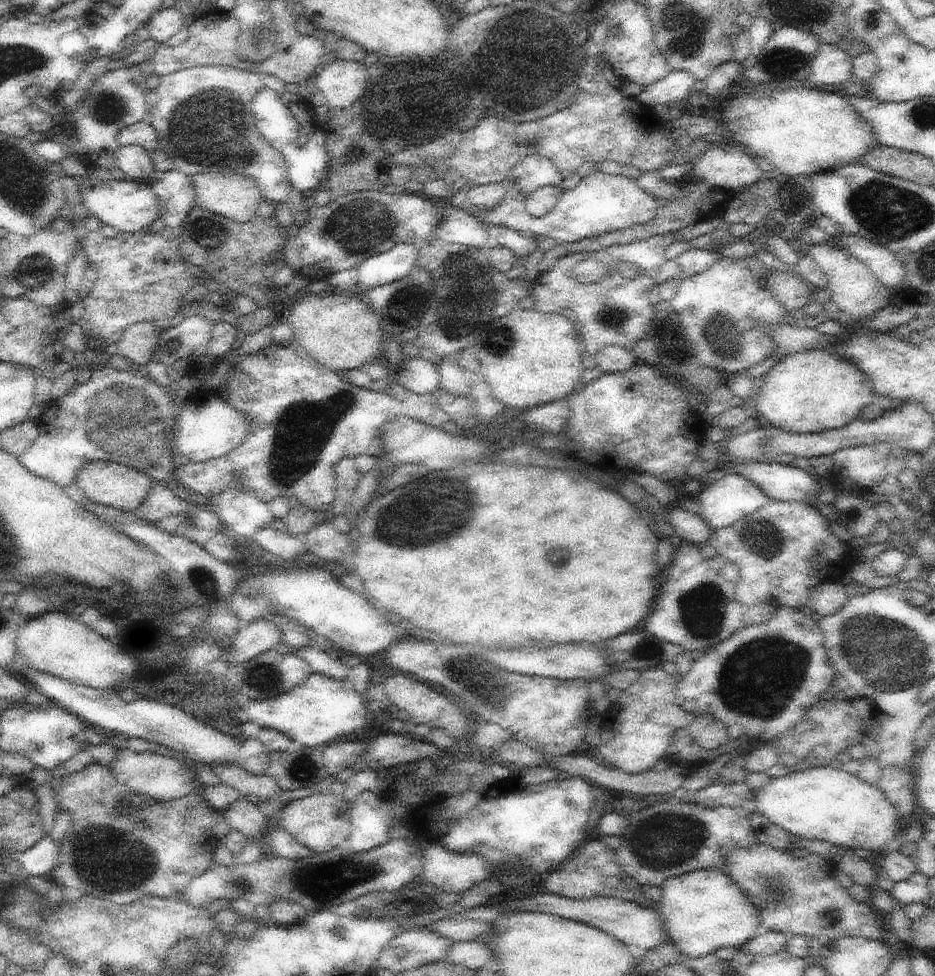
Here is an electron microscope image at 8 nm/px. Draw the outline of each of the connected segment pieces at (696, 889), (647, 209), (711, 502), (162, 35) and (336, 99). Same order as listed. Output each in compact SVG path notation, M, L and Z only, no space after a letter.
M699 869L668 878L661 888L662 896L656 912L662 918L673 944L690 958L706 957L722 946L740 950L754 938L760 926L758 906L754 906L746 892L740 890L738 882L722 870Z
M536 155L524 158L515 168L512 168L510 175L504 180L506 186L506 197L500 206L494 210L475 210L476 218L484 224L510 228L524 236L536 236L537 238L552 238L557 243L576 243L590 236L601 236L607 233L625 230L634 226L644 225L652 222L658 214L656 198L646 192L635 180L622 175L608 175L597 171L581 178L580 183L571 190L562 190L562 196L558 204L545 216L534 217L526 210L528 198L544 188L544 186L558 186L564 181L560 172L548 158Z
M726 472L726 475L720 480L709 484L710 486L698 496L697 503L700 505L699 516L710 526L713 532L736 524L738 520L754 514L769 502L768 496L748 476L744 478L738 472Z
M175 7L166 8L154 14L145 25L152 41L158 42L157 45L164 45L181 30L186 28L186 18L180 10Z
M332 57L332 61L315 75L315 86L322 92L331 111L353 106L368 86L368 70L362 61Z

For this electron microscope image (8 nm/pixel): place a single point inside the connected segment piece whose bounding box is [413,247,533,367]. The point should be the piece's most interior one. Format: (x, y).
(468, 292)

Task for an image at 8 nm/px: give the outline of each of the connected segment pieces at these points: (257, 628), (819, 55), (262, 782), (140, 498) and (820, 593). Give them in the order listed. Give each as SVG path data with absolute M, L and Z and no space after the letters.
M263 618L246 623L238 631L228 654L223 657L230 667L240 667L268 650L281 648L282 634L280 625Z
M822 43L812 60L810 80L818 87L845 84L853 78L852 58L835 45Z
M214 764L218 780L224 785L236 788L240 794L249 794L260 800L274 800L280 796L280 788L272 776L254 775L237 764Z
M92 460L82 468L75 484L92 503L116 508L122 512L135 512L144 502L144 498L150 494L153 483L146 474L124 464Z
M820 582L810 594L809 607L819 618L836 614L849 600L844 586L837 582Z

